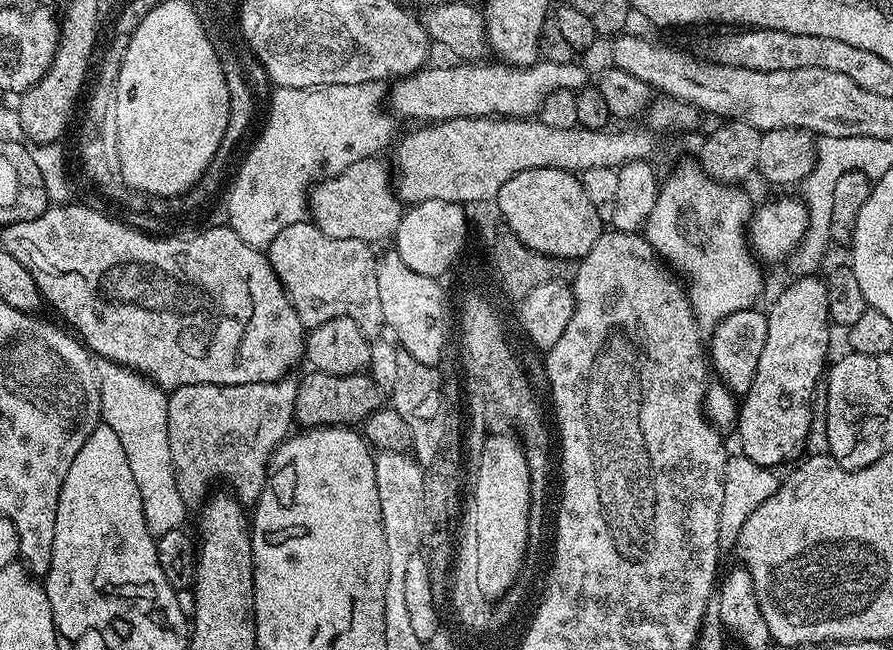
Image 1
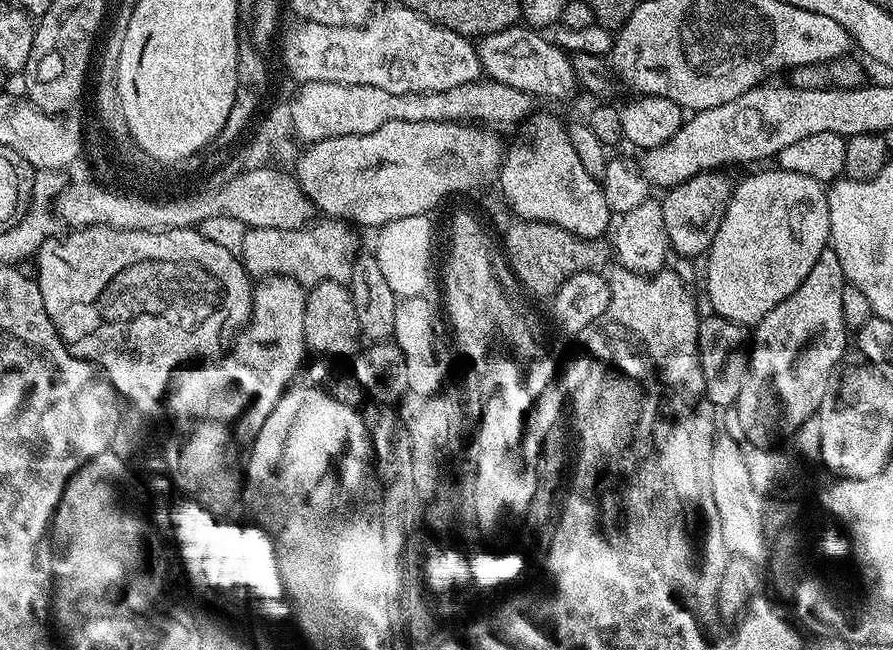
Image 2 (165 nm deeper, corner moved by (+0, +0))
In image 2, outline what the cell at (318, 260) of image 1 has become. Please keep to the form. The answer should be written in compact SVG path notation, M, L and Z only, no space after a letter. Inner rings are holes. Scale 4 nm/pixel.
M324 218L321 224L313 222L303 228L287 228L278 230L277 228L248 228L242 240L239 250L239 257L244 261L244 268L248 275L253 278L263 278L265 276L289 276L294 278L299 284L303 284L305 289L313 288L318 282L333 280L339 284L348 284L352 278L352 263L356 261L358 247L356 248L357 229L353 225L343 220L333 220Z

